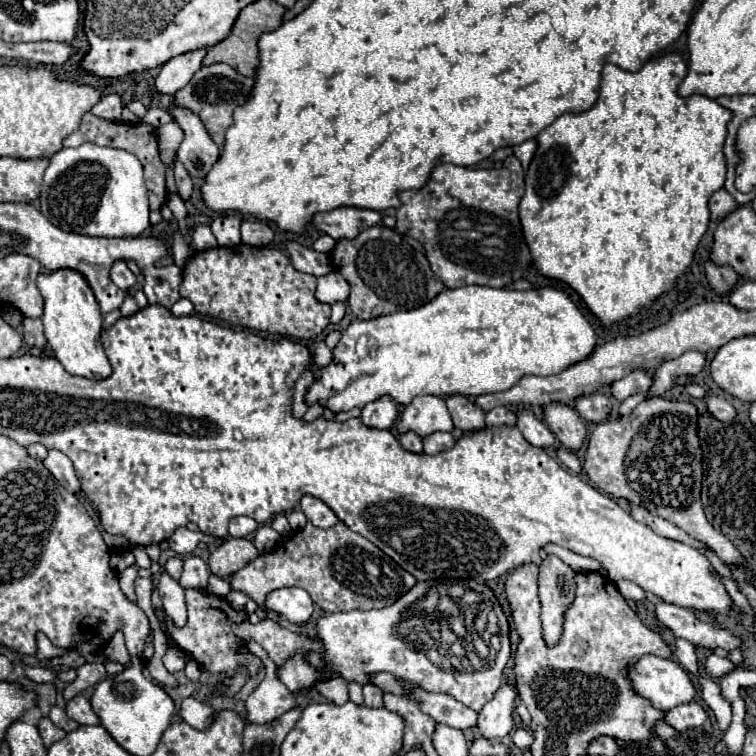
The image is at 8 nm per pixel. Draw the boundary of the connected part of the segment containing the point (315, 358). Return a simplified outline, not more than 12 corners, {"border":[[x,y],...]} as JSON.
{"border":[[314,343],[310,363],[324,367],[330,361],[330,349],[324,343]]}

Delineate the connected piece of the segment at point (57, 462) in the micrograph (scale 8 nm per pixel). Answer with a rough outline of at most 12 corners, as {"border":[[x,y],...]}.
{"border":[[50,449],[42,463],[72,493],[80,489],[72,461]]}

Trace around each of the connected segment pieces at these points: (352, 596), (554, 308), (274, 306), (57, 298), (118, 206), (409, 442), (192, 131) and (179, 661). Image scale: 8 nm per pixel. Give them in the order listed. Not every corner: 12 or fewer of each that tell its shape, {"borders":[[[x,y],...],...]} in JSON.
{"borders":[[[344,523],[230,577],[264,611],[302,587],[322,611],[388,607],[416,583]],[[552,287],[352,321],[306,405],[486,395],[582,361]],[[272,247],[192,253],[180,295],[268,335],[322,335],[316,277]],[[42,273],[44,333],[72,375],[112,367],[100,307],[84,277]],[[84,143],[50,157],[42,213],[62,231],[138,237],[142,163]],[[416,433],[398,437],[410,453],[422,453],[422,439]],[[170,103],[168,113],[184,131],[178,161],[192,177],[206,177],[218,145],[200,117]],[[168,649],[164,667],[170,673],[186,667],[184,655],[178,649]]]}

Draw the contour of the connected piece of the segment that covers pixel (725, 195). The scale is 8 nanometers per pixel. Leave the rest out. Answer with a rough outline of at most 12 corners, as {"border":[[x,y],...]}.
{"border":[[726,189],[716,191],[710,201],[712,219],[722,219],[738,207]]}

